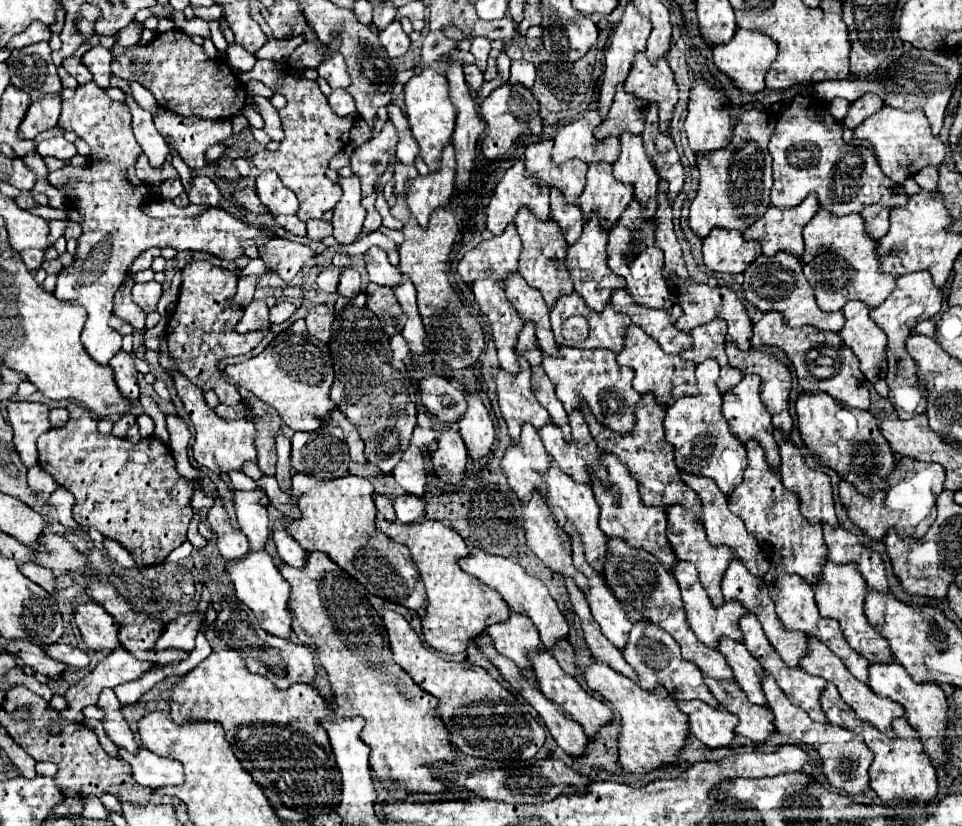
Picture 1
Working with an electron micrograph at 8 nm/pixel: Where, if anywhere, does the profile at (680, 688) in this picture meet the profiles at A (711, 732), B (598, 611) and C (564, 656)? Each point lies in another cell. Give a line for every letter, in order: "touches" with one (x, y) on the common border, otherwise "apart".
A: touches (701, 700)
B: touches (628, 637)
C: apart

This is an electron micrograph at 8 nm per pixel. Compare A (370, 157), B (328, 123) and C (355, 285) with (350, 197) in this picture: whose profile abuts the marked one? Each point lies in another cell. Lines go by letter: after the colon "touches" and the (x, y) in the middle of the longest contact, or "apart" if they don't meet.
A: touches (360, 184)
B: touches (341, 195)
C: apart

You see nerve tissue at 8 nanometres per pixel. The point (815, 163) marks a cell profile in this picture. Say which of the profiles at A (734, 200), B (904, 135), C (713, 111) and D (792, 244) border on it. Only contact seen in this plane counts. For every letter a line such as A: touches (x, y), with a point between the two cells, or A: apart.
A: touches (772, 159)
B: touches (880, 169)
C: apart
D: touches (799, 203)

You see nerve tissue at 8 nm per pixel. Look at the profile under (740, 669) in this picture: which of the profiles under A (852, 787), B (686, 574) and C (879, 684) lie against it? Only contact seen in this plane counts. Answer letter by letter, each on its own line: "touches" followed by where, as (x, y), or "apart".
A: touches (763, 691)
B: touches (729, 638)
C: apart

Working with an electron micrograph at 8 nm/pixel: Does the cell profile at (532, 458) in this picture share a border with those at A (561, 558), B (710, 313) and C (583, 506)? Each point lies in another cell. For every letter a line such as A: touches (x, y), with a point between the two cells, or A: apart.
A: touches (532, 496)
B: apart
C: touches (545, 481)

